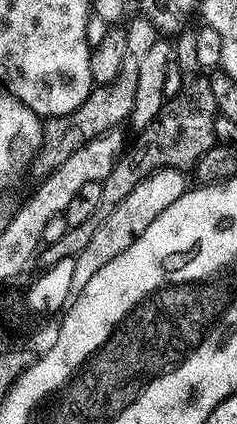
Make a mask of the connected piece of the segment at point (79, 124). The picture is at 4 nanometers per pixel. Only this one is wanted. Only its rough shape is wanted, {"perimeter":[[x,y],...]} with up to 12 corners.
{"perimeter":[[126,24],[125,61],[71,113],[52,115],[33,160],[48,175],[69,153],[131,118],[155,26]]}

